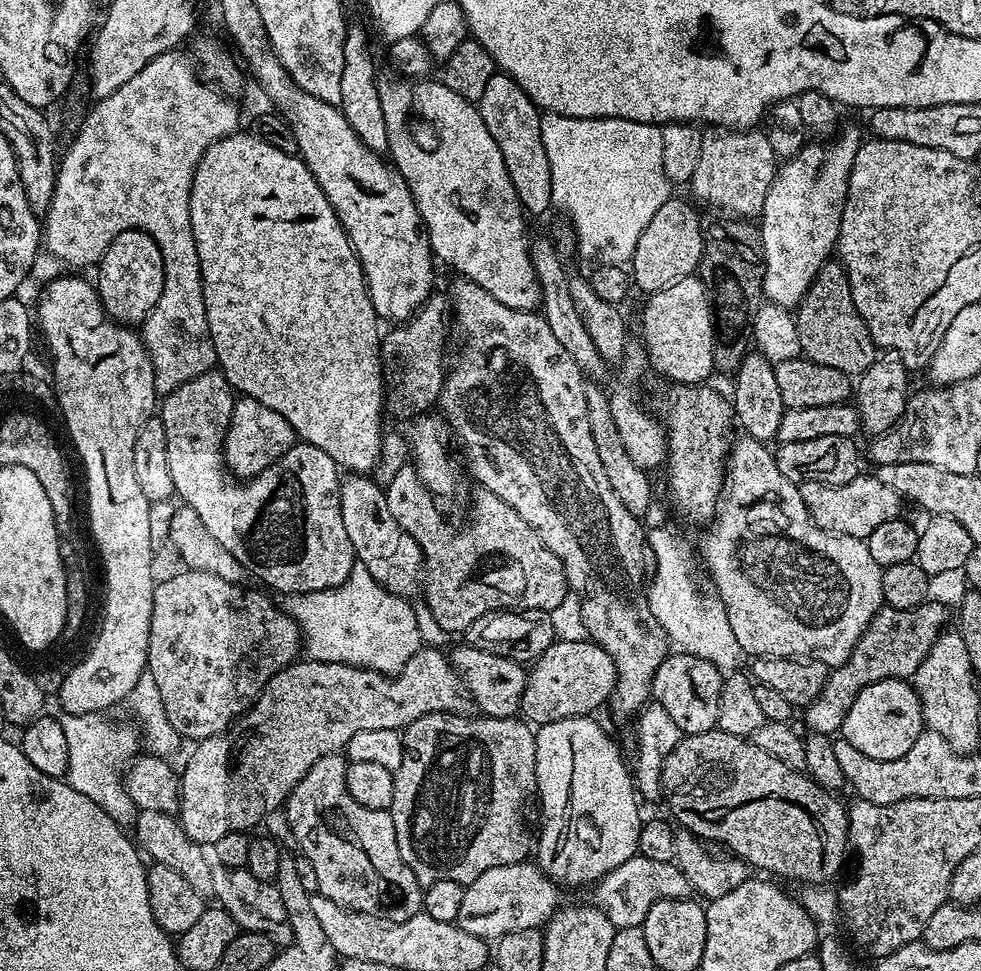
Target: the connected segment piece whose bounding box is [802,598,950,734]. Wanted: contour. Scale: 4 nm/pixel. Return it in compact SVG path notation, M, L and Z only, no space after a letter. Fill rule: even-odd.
M935 598L920 604L910 610L898 610L882 606L872 616L866 630L854 646L850 658L846 662L835 665L829 671L828 681L822 690L803 709L802 716L808 723L809 733L823 732L825 734L839 733L842 722L858 694L866 686L883 680L908 680L918 670L922 658L934 646L937 636L945 631L950 620L950 612L943 608Z

